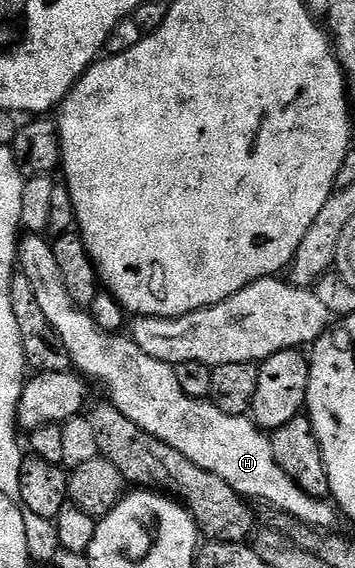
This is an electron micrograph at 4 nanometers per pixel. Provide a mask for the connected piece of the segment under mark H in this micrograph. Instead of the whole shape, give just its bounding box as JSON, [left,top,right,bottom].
[17,233,337,527]

